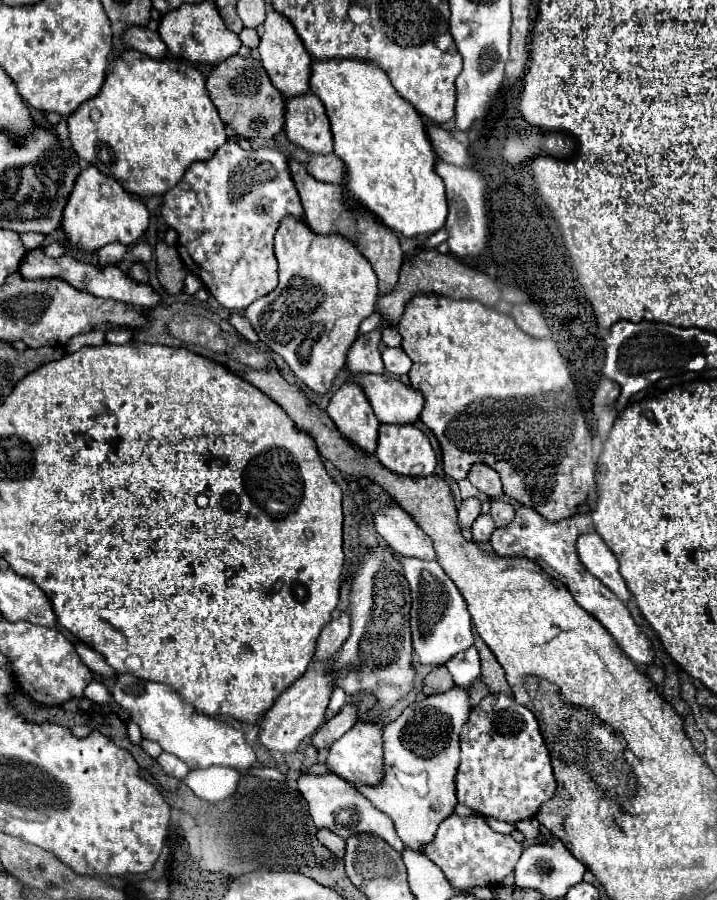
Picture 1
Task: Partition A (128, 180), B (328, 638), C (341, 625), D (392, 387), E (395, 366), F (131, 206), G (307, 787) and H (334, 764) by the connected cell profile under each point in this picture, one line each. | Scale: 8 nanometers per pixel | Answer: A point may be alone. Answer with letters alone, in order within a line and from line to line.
A
B C
D
E
F
G
H

